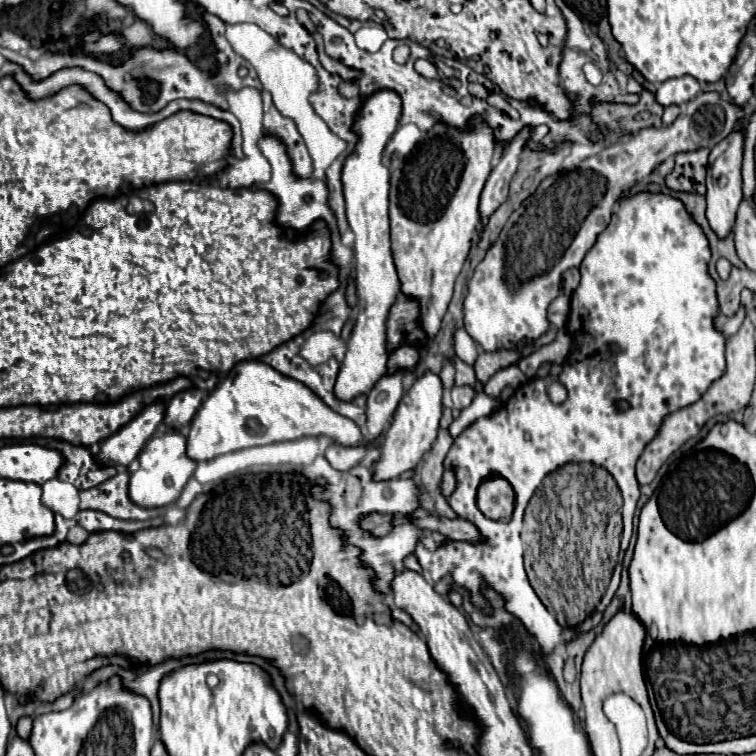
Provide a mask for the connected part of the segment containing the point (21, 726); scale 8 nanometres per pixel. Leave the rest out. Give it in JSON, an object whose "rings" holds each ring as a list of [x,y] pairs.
{"rings":[[[26,716],[18,721],[16,731],[20,738],[28,740],[32,730],[32,723],[33,723],[32,717],[33,716]]]}

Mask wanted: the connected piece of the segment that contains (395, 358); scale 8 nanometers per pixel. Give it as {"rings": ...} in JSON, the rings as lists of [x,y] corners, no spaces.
{"rings":[[[405,342],[405,346],[399,346],[397,350],[393,350],[393,354],[389,354],[387,374],[393,374],[393,370],[397,370],[397,366],[405,366],[405,370],[417,368],[417,350],[413,350],[413,346],[409,346],[409,342]]]}

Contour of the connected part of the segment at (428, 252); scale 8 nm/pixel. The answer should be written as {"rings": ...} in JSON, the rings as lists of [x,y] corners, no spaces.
{"rings":[[[475,118],[471,122],[471,132],[455,132],[455,128],[439,122],[435,124],[419,148],[407,158],[407,162],[391,162],[391,190],[389,190],[389,220],[391,220],[391,250],[395,268],[401,282],[401,292],[407,298],[413,298],[421,306],[421,318],[417,318],[421,330],[429,334],[429,342],[435,338],[441,326],[441,318],[447,312],[447,306],[453,296],[453,284],[459,276],[465,258],[471,248],[471,240],[477,234],[479,218],[479,196],[485,186],[485,180],[491,172],[491,158],[495,152],[493,130]]]}

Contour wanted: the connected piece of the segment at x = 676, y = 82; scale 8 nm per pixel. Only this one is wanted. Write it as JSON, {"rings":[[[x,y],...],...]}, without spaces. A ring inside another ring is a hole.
{"rings":[[[681,76],[681,78],[665,80],[657,88],[655,96],[657,96],[657,102],[661,106],[671,106],[671,104],[683,106],[685,102],[695,98],[699,92],[701,92],[701,86],[693,76]]]}

